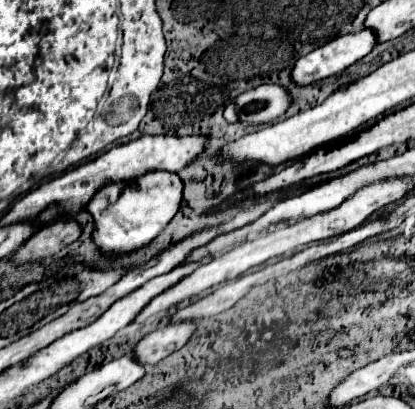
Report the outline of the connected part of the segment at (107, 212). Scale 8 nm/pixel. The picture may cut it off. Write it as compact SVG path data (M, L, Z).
M149 171L139 177L137 185L107 183L99 187L83 209L87 209L93 215L95 225L99 227L99 237L95 237L95 243L105 253L121 253L143 247L151 239L155 239L177 213L181 199L183 181L177 173Z

